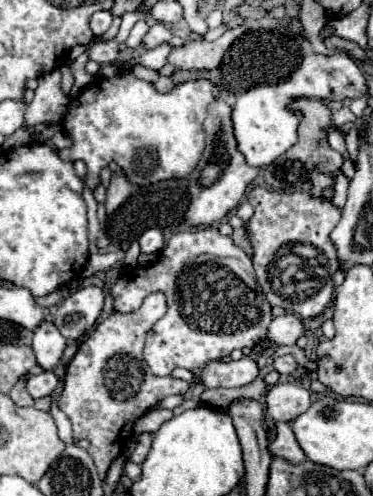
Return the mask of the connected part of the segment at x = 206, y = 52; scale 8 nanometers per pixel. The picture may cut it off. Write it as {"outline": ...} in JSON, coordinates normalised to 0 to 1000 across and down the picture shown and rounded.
{"outline":[[[619,56],[571,85],[550,77],[507,81],[496,85],[496,93],[464,97],[464,105],[453,109],[453,129],[485,141],[571,141],[592,129],[609,97],[630,85],[641,69],[641,56]]]}

